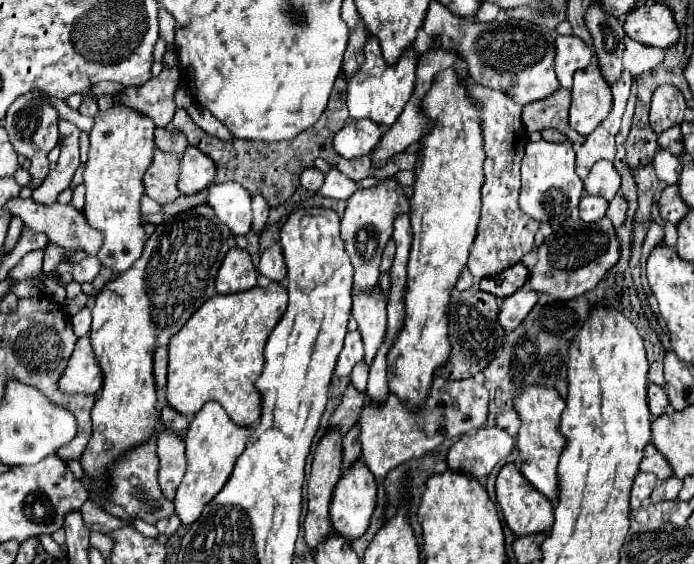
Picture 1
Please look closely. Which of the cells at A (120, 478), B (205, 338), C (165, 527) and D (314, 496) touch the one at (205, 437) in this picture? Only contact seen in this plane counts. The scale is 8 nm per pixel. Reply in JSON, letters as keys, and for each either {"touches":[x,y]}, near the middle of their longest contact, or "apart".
{"A":{"touches":[174,506]},"B":{"touches":[225,412]},"C":{"touches":[178,517]},"D":"apart"}

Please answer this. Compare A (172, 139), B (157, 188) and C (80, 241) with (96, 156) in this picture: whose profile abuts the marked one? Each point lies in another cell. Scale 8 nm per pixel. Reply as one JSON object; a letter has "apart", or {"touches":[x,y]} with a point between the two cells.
{"A":{"touches":[153,138]},"B":{"touches":[147,170]},"C":{"touches":[95,230]}}

